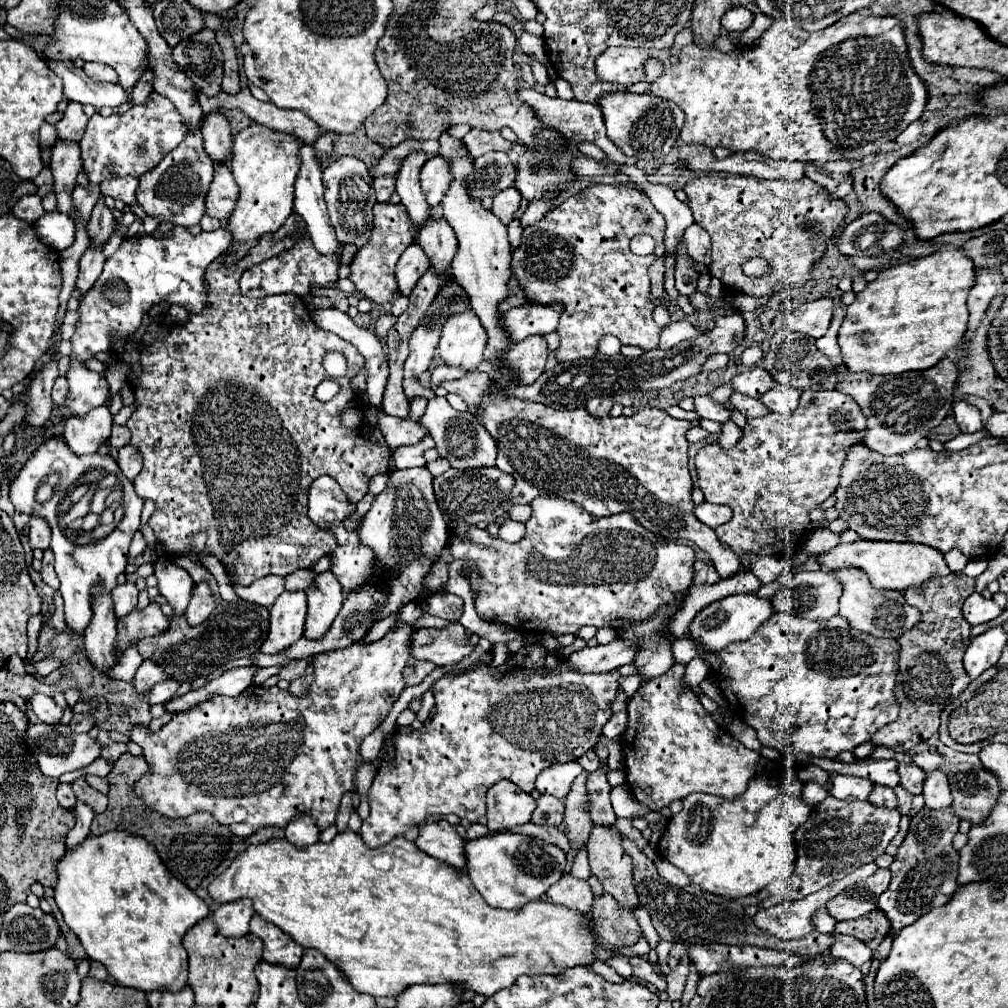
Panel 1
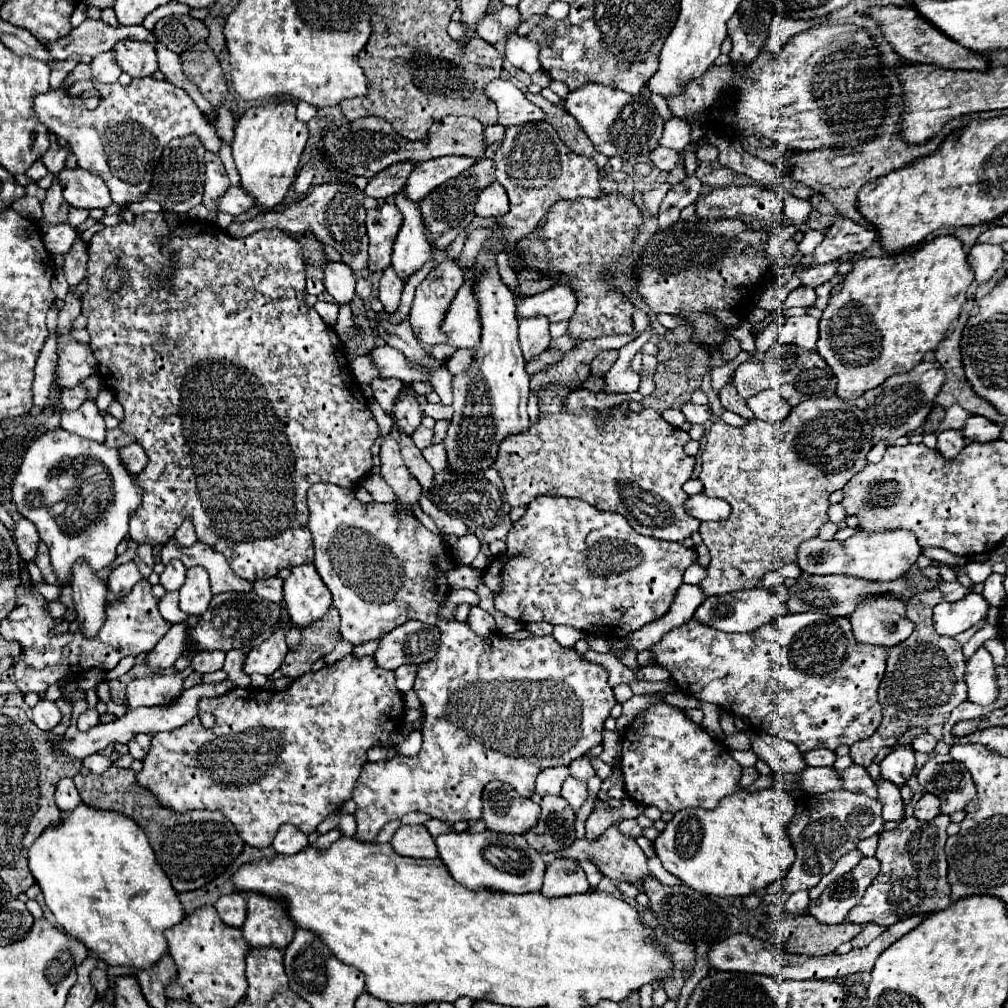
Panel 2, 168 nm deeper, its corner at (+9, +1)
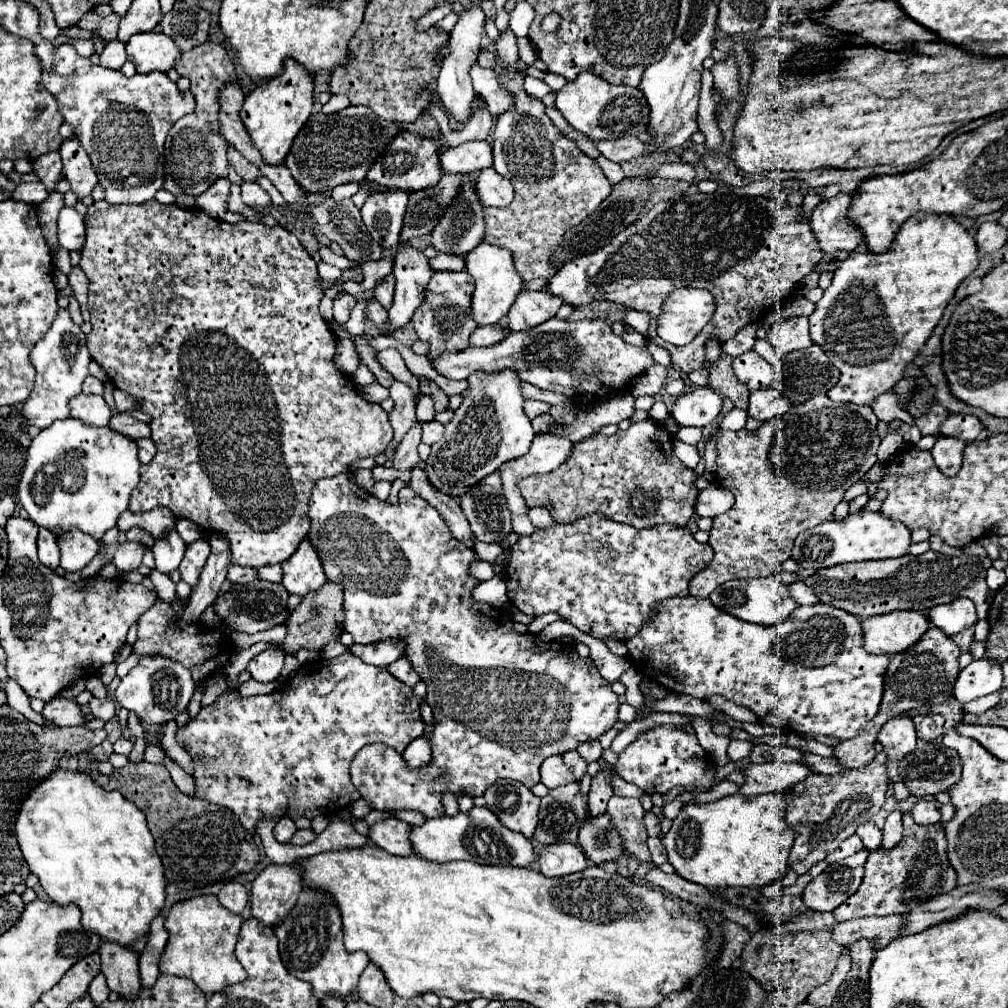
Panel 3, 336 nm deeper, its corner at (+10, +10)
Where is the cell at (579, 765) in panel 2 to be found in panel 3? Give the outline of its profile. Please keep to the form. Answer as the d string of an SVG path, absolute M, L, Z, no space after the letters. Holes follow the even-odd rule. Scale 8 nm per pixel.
M587 741L587 743L581 743L581 745L577 747L577 751L581 753L581 757L583 757L587 763L597 761L597 759L601 759L601 755L603 755L603 747L599 745L599 741Z

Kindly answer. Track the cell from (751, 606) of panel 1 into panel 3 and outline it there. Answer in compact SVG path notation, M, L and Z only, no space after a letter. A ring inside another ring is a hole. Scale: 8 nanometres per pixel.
M773 573L769 577L761 579L735 579L735 581L725 581L719 585L711 597L715 607L719 607L725 613L731 613L733 617L739 617L749 623L757 625L779 625L783 623L799 605L789 593L789 585L785 585L779 577L779 573Z

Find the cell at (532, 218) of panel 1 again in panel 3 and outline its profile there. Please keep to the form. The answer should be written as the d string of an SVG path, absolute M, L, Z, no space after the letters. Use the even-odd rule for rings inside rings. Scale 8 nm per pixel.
M437 253L433 259L429 259L429 265L433 271L465 271L465 257L463 255L447 255Z

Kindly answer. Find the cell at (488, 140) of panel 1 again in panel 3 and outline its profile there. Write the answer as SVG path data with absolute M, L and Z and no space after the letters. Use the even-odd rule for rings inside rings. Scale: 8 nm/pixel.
M347 107L339 113L317 113L307 119L299 135L295 137L287 157L285 165L289 167L293 179L307 191L307 193L327 193L337 185L343 183L361 183L367 177L369 167L379 157L379 151L383 151L389 141L399 131L415 131L423 137L431 137L439 133L437 121L423 113L423 117L417 117L413 123L395 123L385 121L377 117L371 109L365 107Z

